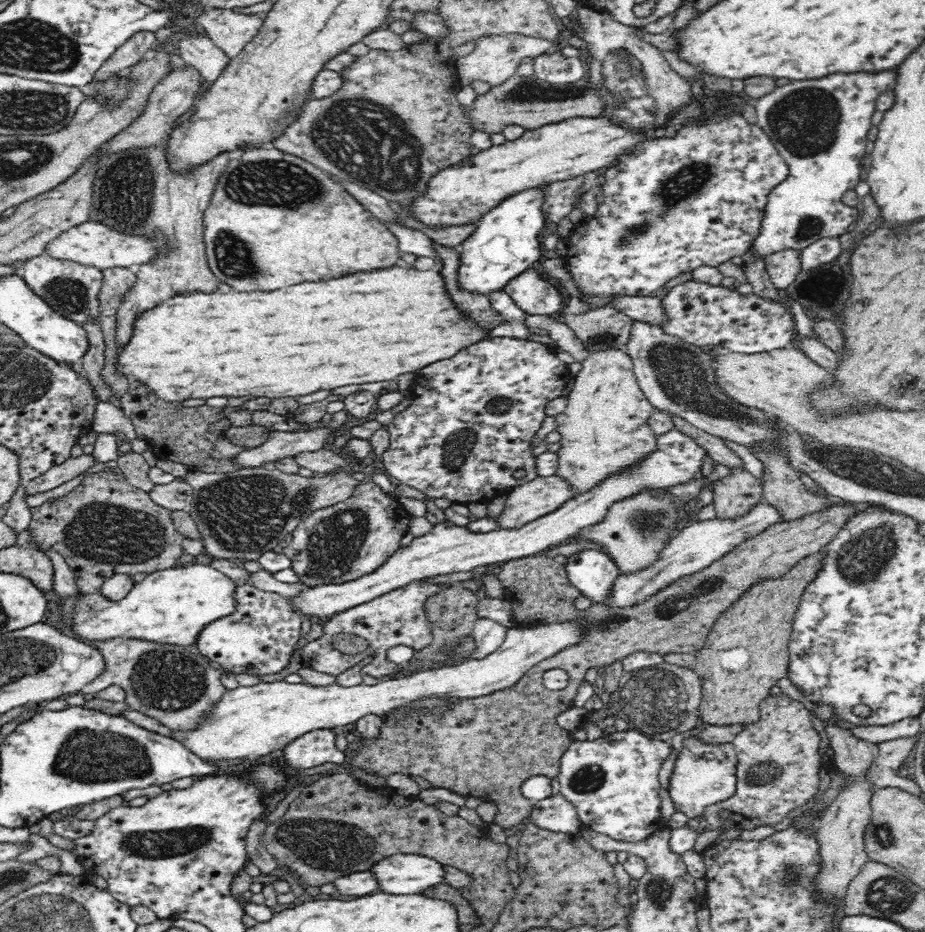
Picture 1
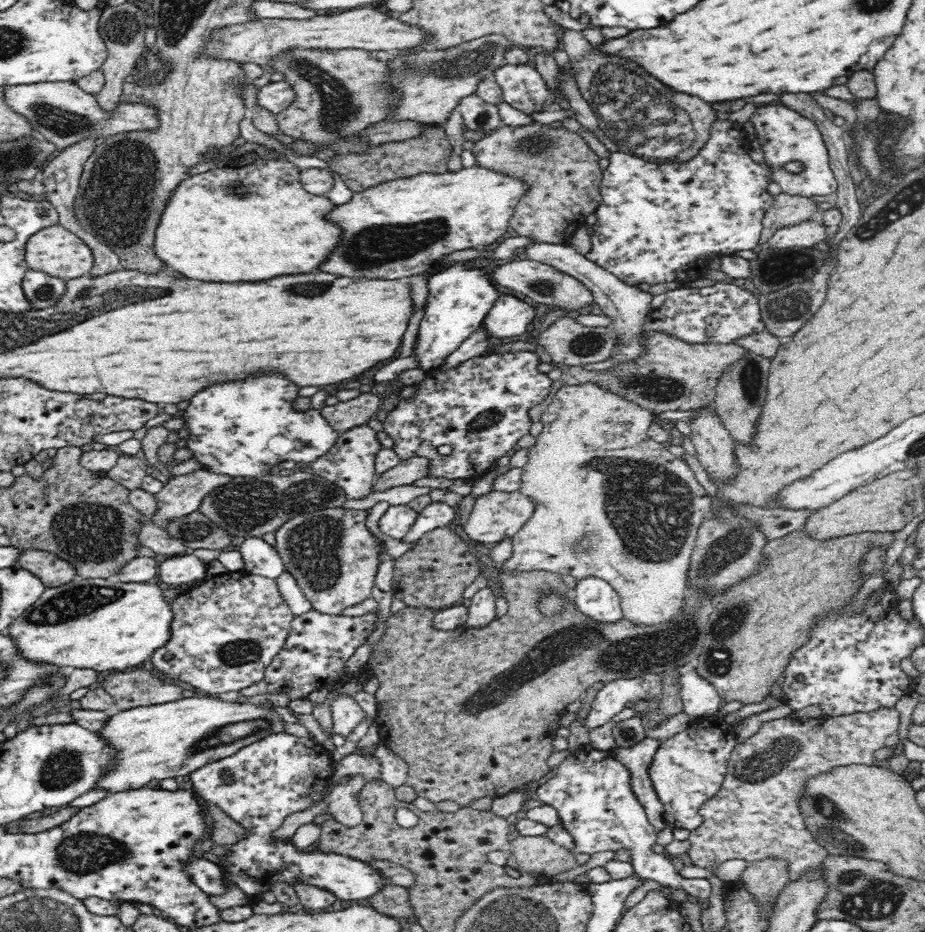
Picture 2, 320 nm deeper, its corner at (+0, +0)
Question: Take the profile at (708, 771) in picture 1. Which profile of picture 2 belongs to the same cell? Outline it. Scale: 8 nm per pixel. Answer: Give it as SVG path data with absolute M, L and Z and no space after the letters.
M722 717L701 724L692 723L686 730L661 742L648 764L648 773L662 803L665 821L672 828L690 831L702 824L702 820L698 822L700 807L720 791L736 746L735 728Z

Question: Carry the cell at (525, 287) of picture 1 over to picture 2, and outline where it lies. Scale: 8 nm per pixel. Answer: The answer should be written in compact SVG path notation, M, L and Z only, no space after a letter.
M499 296L492 309L488 310L482 322L488 339L518 336L526 332L534 318L533 304L514 296Z

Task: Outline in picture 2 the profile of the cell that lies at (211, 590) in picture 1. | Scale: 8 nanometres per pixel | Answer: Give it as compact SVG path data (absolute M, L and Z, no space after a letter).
M77 574L70 582L68 582L68 584L56 586L56 588L47 588L41 594L42 598L40 598L38 602L34 602L30 608L26 608L20 616L16 616L16 618L6 626L6 629L2 631L2 633L8 635L8 637L14 641L14 645L16 645L16 649L18 649L18 655L22 655L22 659L26 659L26 661L56 665L58 668L65 671L70 671L75 668L92 668L92 670L96 670L96 672L100 674L107 670L116 673L126 672L126 670L146 665L150 656L152 656L152 652L158 650L160 646L164 646L164 644L168 642L168 638L170 638L170 620L172 620L172 611L170 611L170 603L164 601L162 595L160 595L161 586L162 584L158 581L134 583L122 582L115 578L90 578L82 580Z

